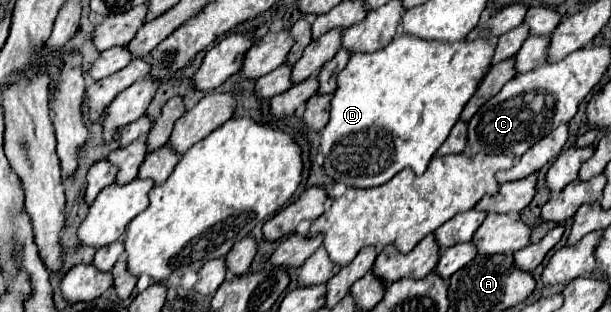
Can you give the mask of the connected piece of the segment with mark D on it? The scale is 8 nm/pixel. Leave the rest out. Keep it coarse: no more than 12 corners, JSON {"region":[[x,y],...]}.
{"region":[[402,34],[354,54],[320,130],[326,176],[422,174],[496,38]]}

